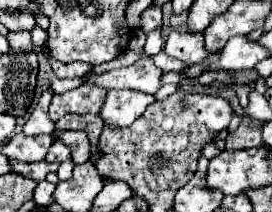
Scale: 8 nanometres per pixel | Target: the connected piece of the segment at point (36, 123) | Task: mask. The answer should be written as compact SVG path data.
M46 90L40 100L38 100L38 106L30 112L26 124L24 124L24 134L26 136L38 136L38 134L52 134L56 128L54 128L54 122L50 120L48 116L48 104L52 100L52 92Z

